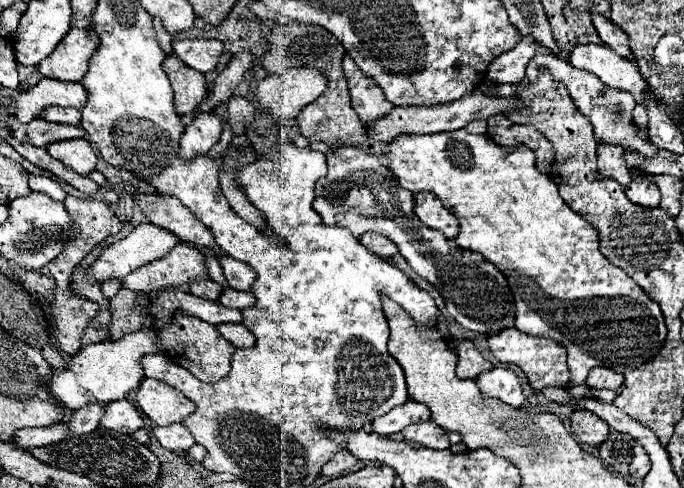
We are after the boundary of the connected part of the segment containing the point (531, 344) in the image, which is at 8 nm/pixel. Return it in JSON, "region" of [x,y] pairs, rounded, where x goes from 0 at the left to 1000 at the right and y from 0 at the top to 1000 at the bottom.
{"region":[[[749,670],[749,674],[737,674],[737,678],[713,691],[713,707],[728,740],[757,748],[766,760],[766,768],[781,801],[792,801],[795,793],[822,793],[830,781],[833,764],[827,752],[827,715],[810,695],[775,691]]]}

